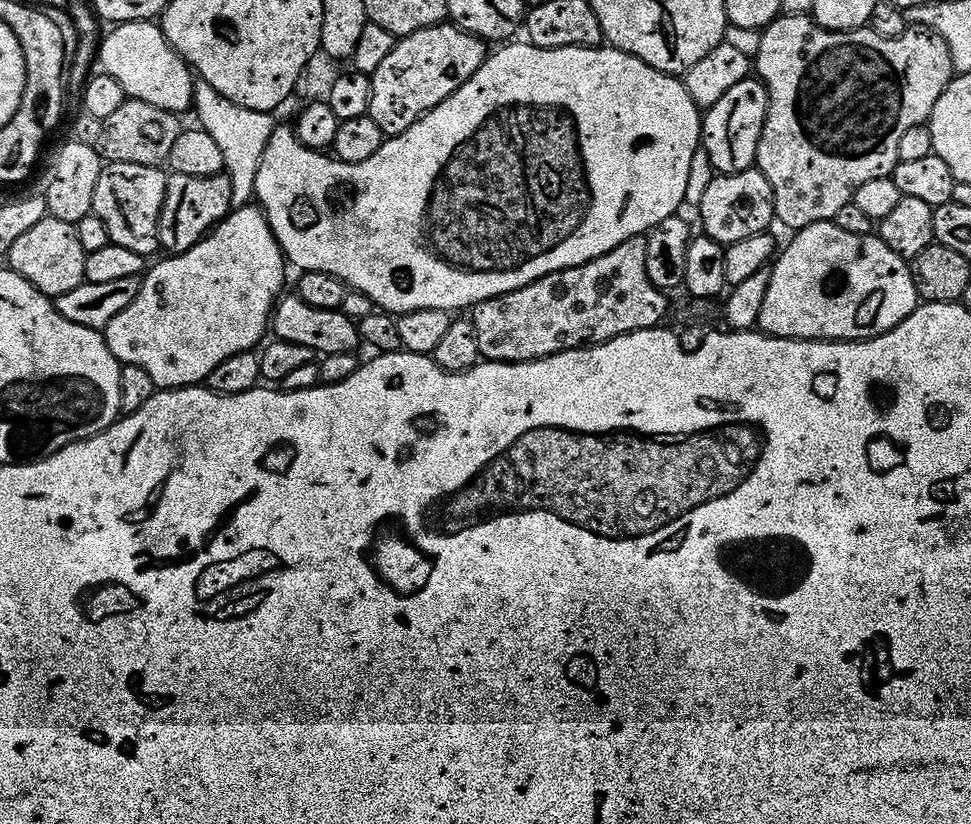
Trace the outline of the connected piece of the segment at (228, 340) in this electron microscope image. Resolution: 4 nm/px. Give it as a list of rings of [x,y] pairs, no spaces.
[[[252,202],[232,208],[211,232],[190,246],[190,250],[163,258],[165,260],[143,273],[138,298],[110,318],[102,335],[121,364],[142,366],[142,370],[154,378],[157,389],[187,388],[207,381],[210,370],[214,370],[222,358],[255,349],[265,339],[264,331],[269,331],[270,317],[282,292],[286,261],[264,217],[264,209]]]

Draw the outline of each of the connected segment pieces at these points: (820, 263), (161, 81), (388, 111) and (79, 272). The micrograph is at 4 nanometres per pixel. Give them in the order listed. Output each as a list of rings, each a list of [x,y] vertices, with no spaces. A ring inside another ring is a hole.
[[[823,220],[799,229],[793,236],[796,237],[785,248],[783,245],[779,249],[778,255],[770,264],[770,282],[766,286],[766,298],[762,298],[762,310],[758,321],[759,331],[763,332],[765,336],[781,336],[787,340],[873,340],[876,336],[890,331],[895,324],[902,322],[915,310],[918,297],[909,261],[894,254],[894,250],[890,250],[890,246],[886,246],[886,242],[882,242],[879,235],[849,234],[848,231],[842,230],[832,221]]]
[[[126,20],[113,28],[116,29],[109,36],[107,33],[98,45],[98,64],[104,67],[101,68],[103,75],[114,78],[114,82],[122,86],[125,97],[150,102],[150,106],[162,106],[162,110],[177,114],[189,111],[192,108],[193,69],[172,49],[159,23]]]
[[[451,22],[426,26],[422,30],[414,30],[414,34],[399,37],[390,54],[382,58],[378,70],[370,74],[372,93],[368,116],[378,122],[385,137],[402,134],[402,130],[438,106],[438,102],[454,94],[454,90],[461,88],[484,65],[484,48],[485,41],[479,36],[463,32]]]
[[[45,215],[30,230],[14,241],[14,246],[6,254],[7,267],[14,269],[30,286],[34,286],[42,294],[58,297],[66,294],[66,290],[74,290],[74,286],[85,283],[84,258],[82,242],[78,242],[76,225],[62,222],[62,218]]]

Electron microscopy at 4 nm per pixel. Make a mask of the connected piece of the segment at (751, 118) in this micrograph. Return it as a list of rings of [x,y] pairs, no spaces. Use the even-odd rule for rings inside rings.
[[[747,78],[730,86],[718,102],[707,108],[700,122],[702,152],[720,174],[745,172],[756,163],[758,138],[762,138],[762,126],[768,113],[768,91],[759,78]]]

